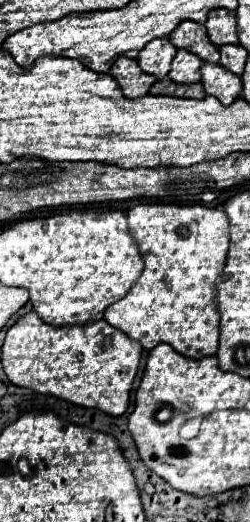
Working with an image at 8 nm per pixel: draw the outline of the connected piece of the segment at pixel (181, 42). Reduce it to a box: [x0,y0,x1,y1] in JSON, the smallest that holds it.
[169,21,219,63]

